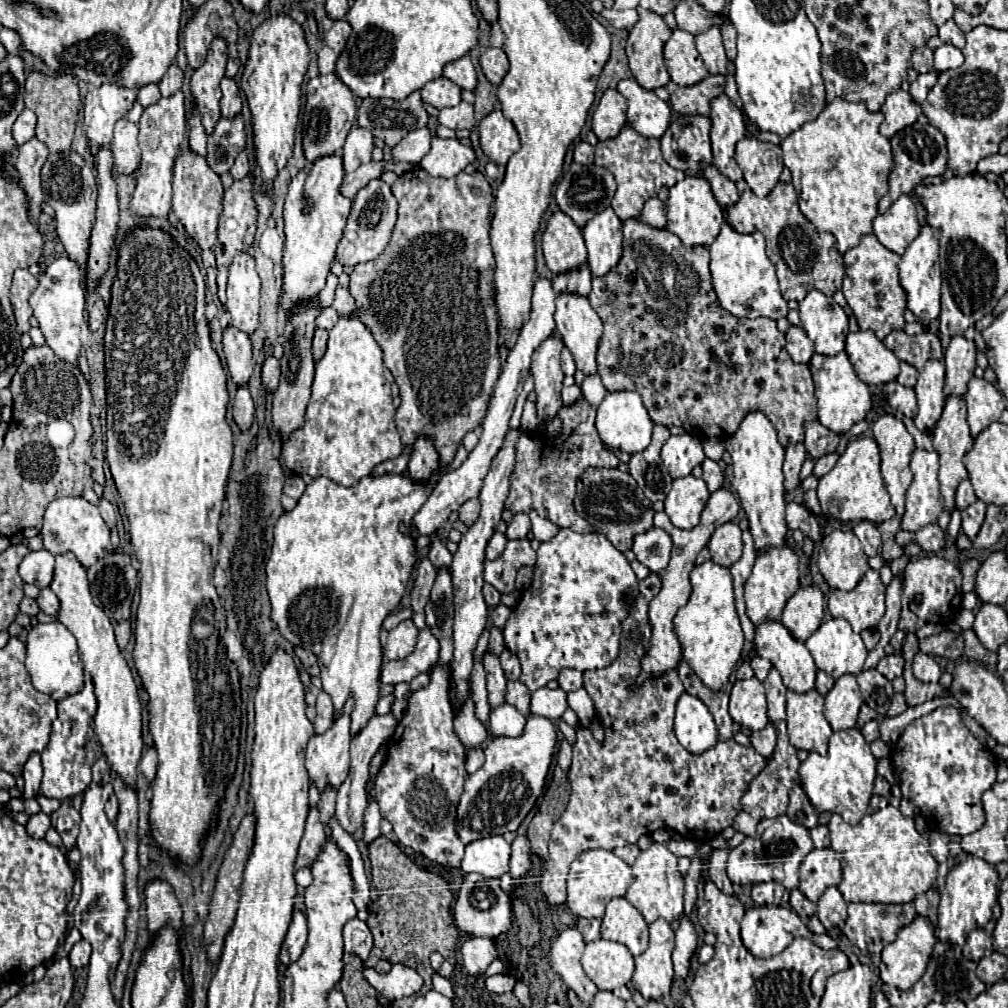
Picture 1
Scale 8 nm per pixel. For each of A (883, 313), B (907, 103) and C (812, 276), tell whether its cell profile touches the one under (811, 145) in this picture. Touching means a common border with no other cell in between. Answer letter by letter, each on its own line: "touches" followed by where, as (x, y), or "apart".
A: touches (859, 242)
B: touches (879, 127)
C: touches (812, 222)

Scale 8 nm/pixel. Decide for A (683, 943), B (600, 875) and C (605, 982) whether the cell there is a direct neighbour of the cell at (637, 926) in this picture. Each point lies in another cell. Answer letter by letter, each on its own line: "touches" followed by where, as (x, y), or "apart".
A: apart
B: touches (608, 902)
C: touches (621, 944)

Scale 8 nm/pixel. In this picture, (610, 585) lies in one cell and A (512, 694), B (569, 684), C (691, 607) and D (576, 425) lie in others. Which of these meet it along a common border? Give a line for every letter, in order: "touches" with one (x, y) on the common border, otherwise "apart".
A: touches (525, 685)
B: touches (569, 668)
C: apart
D: touches (575, 530)

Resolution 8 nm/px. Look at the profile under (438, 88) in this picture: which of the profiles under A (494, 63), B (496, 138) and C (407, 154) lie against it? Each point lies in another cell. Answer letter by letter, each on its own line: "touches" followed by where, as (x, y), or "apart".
A: apart
B: apart
C: apart

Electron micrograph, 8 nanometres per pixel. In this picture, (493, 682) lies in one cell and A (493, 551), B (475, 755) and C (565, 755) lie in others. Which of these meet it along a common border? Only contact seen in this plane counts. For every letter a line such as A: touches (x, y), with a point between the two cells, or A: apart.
A: apart
B: apart
C: apart

